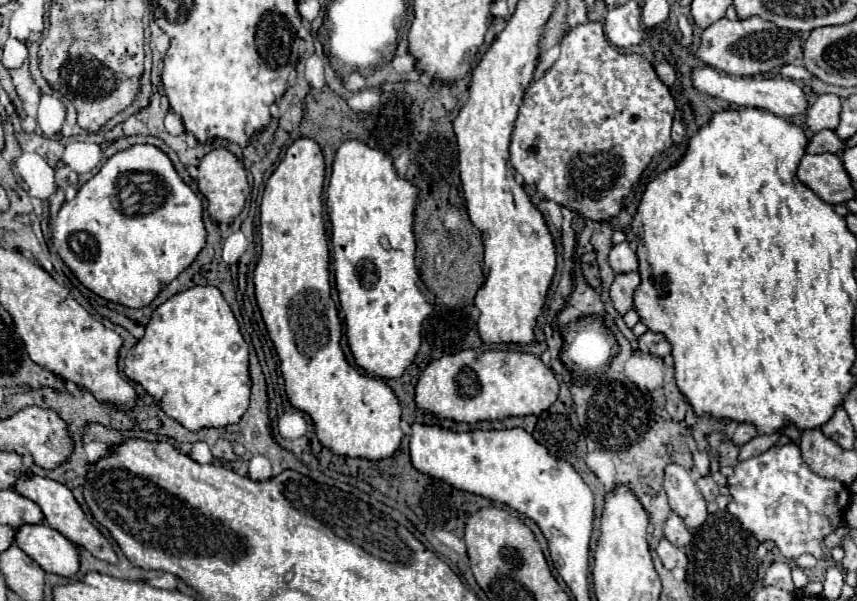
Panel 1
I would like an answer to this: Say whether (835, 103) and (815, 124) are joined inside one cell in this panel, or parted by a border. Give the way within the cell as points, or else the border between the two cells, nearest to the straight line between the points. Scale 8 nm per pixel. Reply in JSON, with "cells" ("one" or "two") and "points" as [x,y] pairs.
{"cells":"one","points":[[825,116]]}

